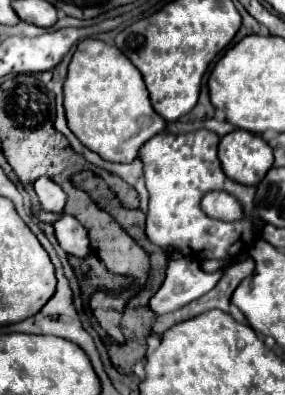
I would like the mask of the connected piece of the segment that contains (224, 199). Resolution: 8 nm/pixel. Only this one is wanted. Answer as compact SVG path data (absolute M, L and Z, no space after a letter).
M212 191L202 199L202 209L208 217L212 219L220 219L220 221L236 221L240 219L244 213L240 209L240 203L222 191Z

